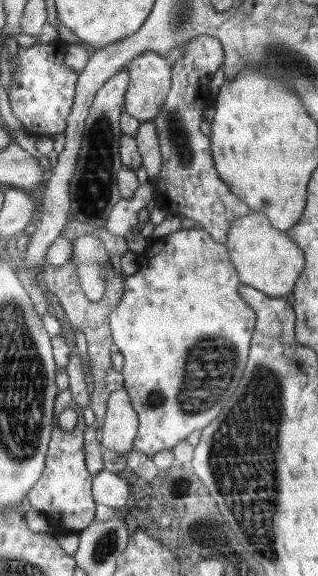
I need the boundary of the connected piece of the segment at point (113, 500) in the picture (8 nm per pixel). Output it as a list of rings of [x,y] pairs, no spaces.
[[[105,470],[93,477],[93,495],[97,504],[122,510],[128,498],[129,484],[124,478]]]

